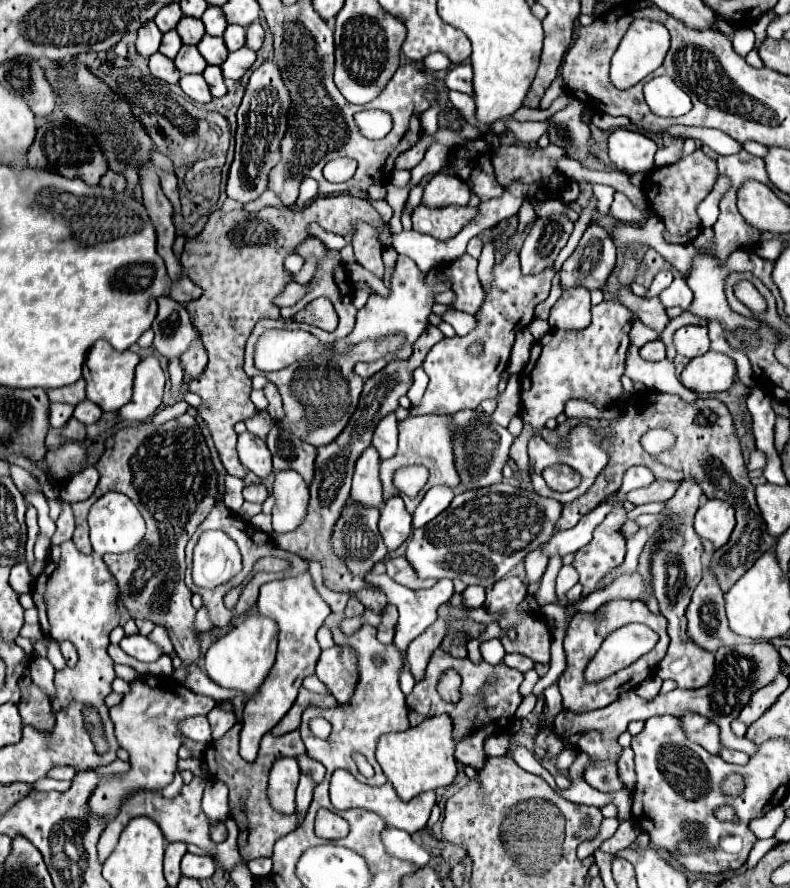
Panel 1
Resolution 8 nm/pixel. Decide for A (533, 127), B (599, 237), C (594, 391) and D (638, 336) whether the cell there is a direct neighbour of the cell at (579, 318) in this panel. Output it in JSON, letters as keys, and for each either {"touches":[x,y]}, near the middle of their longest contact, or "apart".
{"A":"apart","B":{"touches":[577,286]},"C":{"touches":[576,330]},"D":"apart"}

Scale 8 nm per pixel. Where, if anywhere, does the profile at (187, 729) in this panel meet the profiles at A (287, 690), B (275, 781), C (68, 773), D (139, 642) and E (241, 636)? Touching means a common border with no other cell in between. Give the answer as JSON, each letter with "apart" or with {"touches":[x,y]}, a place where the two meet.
{"A":"apart","B":"apart","C":"apart","D":"apart","E":"apart"}

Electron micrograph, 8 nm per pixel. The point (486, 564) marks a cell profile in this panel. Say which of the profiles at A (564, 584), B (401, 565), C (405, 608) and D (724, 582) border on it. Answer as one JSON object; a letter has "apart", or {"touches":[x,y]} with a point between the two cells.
{"A":"apart","B":{"touches":[415,572]},"C":{"touches":[445,577]},"D":{"touches":[560,516]}}

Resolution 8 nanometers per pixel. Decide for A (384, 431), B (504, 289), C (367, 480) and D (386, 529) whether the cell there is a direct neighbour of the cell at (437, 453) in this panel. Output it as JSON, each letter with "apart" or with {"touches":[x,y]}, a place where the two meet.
{"A":{"touches":[397,443]},"B":{"touches":[429,413]},"C":{"touches":[381,481]},"D":{"touches":[403,503]}}

